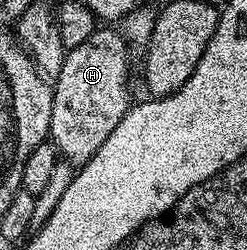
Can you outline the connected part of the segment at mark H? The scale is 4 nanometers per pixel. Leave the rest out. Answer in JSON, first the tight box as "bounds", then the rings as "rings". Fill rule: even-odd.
{"bounds":[49,27,132,167],"rings":[[[98,27],[95,28],[92,35],[88,35],[88,39],[84,39],[84,43],[80,43],[80,47],[69,50],[64,59],[64,67],[60,67],[60,75],[53,78],[52,88],[54,90],[54,98],[52,99],[52,119],[50,120],[49,140],[53,141],[54,148],[65,160],[69,161],[75,167],[85,165],[88,159],[92,159],[92,155],[96,155],[96,151],[100,151],[100,147],[104,147],[104,139],[108,139],[108,135],[112,135],[112,131],[116,131],[116,127],[120,123],[120,119],[124,119],[127,109],[132,104],[130,98],[130,89],[126,86],[126,76],[130,73],[130,56],[131,50],[128,48],[125,39],[122,38],[121,32],[114,27]]]}

